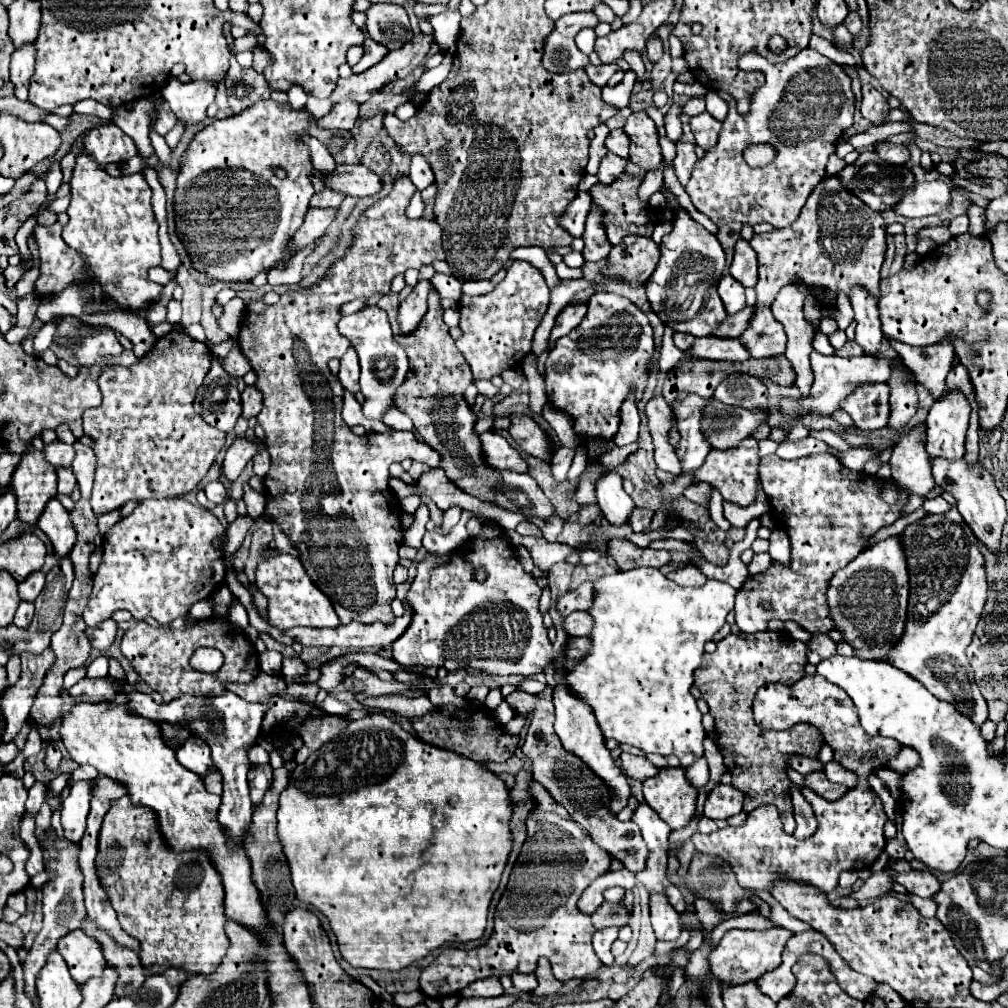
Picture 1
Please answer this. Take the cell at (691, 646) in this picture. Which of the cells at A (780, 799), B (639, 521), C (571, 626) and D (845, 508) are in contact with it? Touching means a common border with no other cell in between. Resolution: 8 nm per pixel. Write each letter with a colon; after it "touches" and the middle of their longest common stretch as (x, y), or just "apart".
A: touches (697, 668)
B: apart
C: touches (592, 622)
D: touches (734, 599)

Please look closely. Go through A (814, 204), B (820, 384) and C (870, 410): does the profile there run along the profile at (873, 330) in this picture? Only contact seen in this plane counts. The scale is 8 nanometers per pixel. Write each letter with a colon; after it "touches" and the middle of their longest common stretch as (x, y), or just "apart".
A: touches (863, 289)
B: touches (870, 355)
C: apart

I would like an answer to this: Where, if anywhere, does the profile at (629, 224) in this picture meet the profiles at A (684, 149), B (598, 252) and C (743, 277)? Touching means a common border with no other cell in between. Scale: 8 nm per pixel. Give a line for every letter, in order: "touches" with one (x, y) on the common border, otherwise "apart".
A: apart
B: touches (603, 223)
C: apart

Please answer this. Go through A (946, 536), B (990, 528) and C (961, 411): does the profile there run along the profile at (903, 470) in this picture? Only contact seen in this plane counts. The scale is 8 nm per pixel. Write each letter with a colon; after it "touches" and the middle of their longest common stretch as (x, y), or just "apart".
A: apart
B: touches (931, 473)
C: touches (924, 442)

